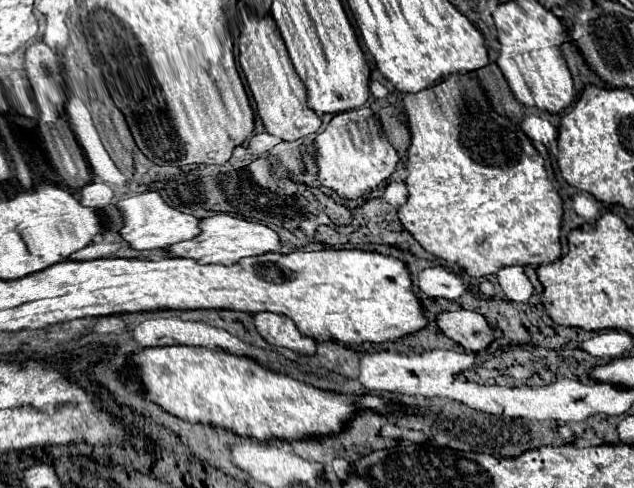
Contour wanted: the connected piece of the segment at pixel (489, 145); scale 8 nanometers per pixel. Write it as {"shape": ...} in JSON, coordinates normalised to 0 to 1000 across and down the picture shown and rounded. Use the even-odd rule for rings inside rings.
{"shape":[[[691,168],[656,193],[637,197],[650,291],[644,303],[644,414],[628,426],[628,447],[656,496],[678,520],[719,537],[735,561],[767,570],[798,545],[855,545],[886,520],[883,459],[886,410],[861,361],[858,326],[833,279],[776,221],[757,217],[744,176]]]}

